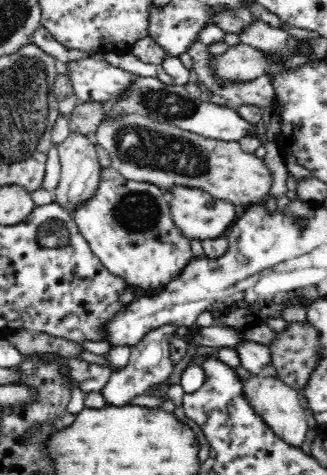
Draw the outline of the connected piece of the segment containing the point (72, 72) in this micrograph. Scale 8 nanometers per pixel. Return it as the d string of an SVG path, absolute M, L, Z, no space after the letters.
M84 57L56 63L58 75L66 75L73 95L80 101L105 102L123 94L136 76L114 67L105 59Z

